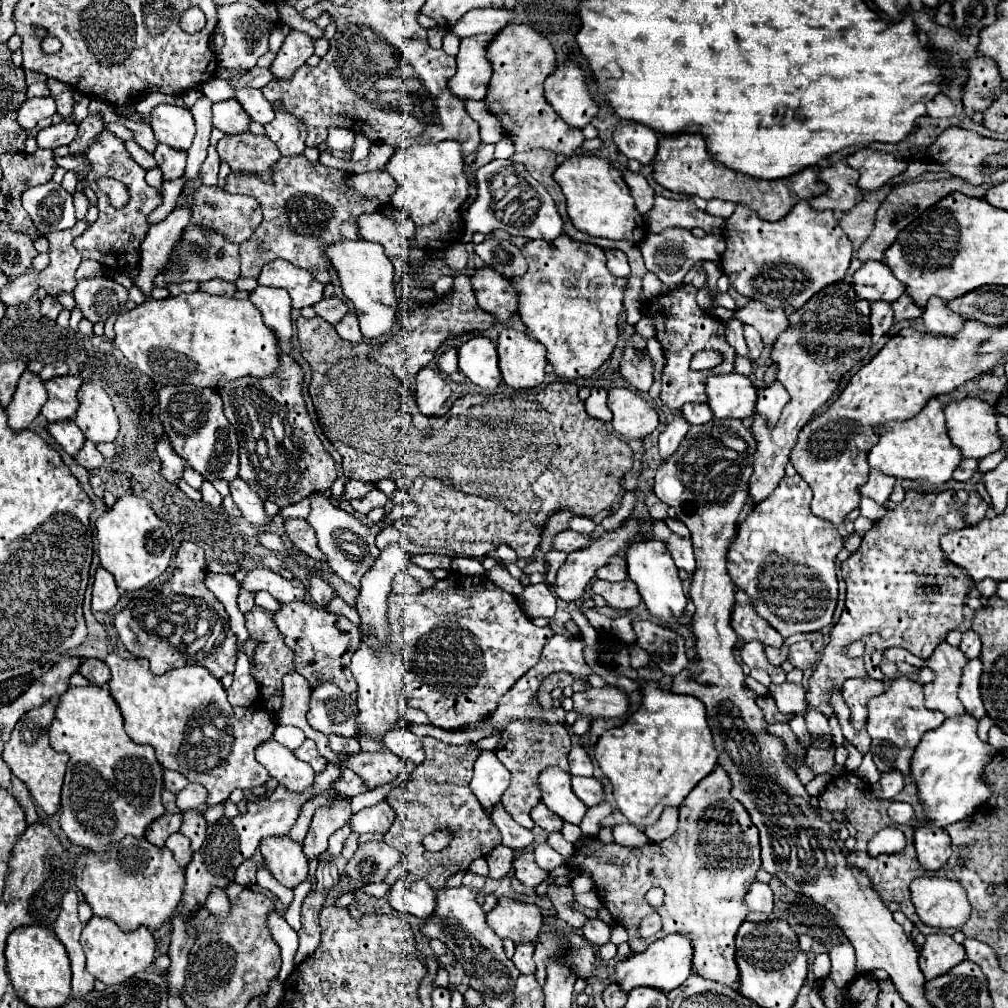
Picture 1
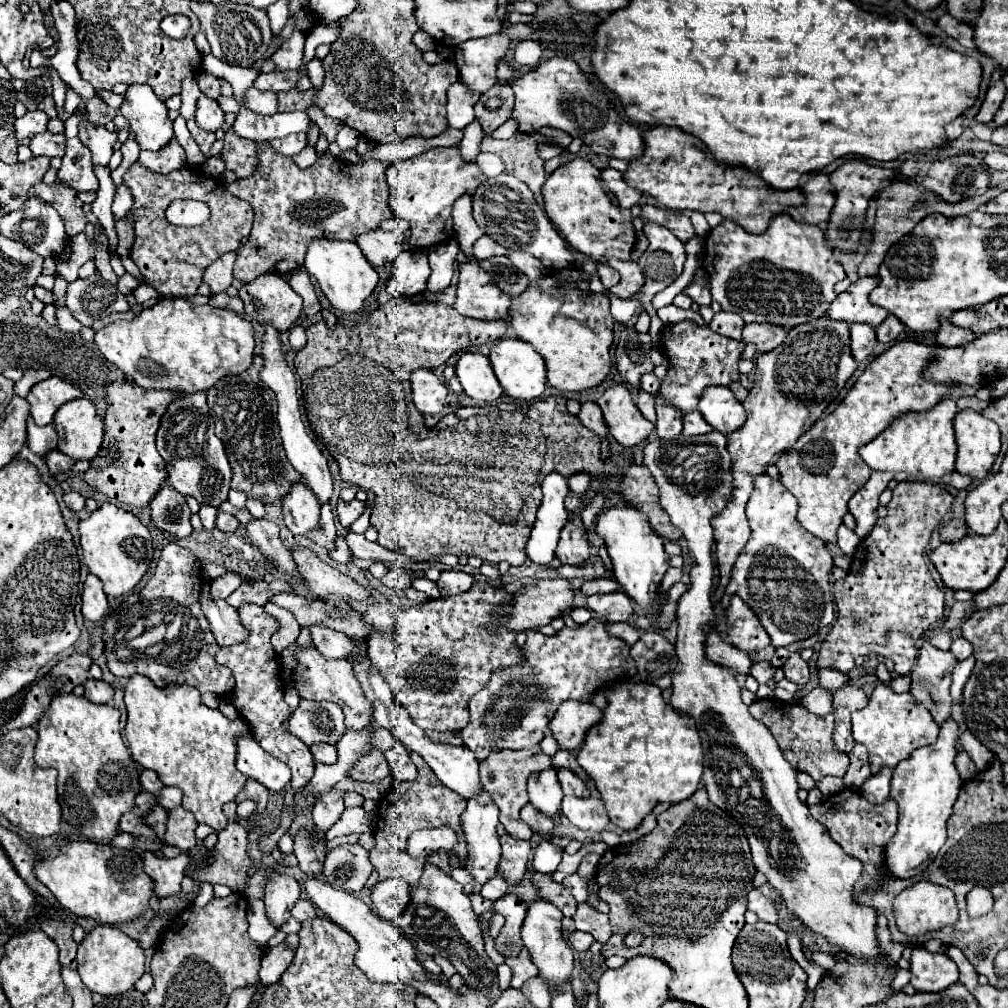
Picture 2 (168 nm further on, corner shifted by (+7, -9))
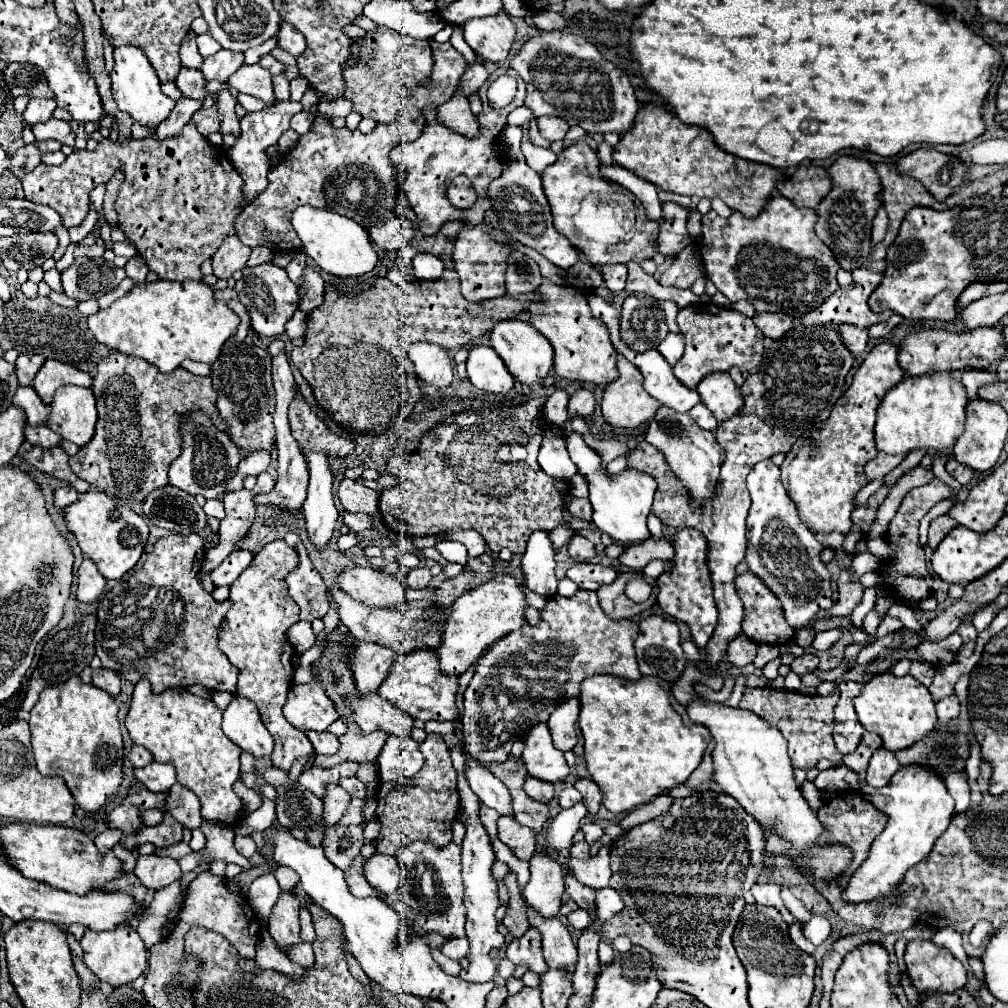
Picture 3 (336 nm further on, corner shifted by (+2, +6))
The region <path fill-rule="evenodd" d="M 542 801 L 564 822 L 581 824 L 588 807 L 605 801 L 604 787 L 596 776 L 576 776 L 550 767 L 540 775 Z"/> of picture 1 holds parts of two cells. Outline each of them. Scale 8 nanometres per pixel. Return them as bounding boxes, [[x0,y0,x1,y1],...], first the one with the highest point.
[[540,767,588,824],[571,775,605,807]]

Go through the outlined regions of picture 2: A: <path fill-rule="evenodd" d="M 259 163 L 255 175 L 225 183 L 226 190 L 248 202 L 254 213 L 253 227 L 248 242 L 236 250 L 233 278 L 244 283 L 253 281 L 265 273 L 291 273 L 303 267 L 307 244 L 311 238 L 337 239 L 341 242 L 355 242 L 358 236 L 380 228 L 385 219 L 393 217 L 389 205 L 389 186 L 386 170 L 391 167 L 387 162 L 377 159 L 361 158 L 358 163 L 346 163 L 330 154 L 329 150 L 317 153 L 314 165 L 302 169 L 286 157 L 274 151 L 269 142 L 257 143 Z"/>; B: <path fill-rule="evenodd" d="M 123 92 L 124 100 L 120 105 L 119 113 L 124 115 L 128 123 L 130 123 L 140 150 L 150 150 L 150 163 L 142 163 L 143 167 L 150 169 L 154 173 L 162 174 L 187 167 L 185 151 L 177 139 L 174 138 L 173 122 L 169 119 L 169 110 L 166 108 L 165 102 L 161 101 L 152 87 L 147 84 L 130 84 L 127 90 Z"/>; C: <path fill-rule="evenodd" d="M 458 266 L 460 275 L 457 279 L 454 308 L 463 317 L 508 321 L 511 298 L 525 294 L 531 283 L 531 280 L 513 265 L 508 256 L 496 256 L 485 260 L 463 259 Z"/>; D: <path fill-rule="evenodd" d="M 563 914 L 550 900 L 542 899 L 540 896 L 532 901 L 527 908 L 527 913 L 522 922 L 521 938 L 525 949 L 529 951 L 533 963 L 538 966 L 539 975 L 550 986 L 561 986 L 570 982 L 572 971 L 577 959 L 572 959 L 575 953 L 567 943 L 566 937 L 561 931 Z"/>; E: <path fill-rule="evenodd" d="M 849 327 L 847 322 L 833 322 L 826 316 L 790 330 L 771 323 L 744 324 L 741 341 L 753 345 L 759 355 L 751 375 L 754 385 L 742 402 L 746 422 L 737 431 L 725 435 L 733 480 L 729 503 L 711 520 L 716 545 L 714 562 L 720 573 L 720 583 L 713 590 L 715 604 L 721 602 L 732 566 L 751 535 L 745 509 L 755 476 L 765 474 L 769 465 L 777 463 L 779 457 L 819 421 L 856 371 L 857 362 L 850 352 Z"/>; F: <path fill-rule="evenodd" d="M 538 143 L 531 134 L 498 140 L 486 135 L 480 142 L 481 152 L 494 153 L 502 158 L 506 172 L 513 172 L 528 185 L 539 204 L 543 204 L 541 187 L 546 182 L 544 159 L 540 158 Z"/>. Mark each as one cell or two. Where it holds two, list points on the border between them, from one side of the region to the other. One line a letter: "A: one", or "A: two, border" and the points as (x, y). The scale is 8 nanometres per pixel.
A: one
B: two, border (173, 138), (164, 146), (150, 151)
C: two, border (478, 260), (477, 262), (489, 273), (495, 284), (511, 297)
D: one
E: two, border (787, 330), (786, 336), (778, 346), (759, 354)
F: one

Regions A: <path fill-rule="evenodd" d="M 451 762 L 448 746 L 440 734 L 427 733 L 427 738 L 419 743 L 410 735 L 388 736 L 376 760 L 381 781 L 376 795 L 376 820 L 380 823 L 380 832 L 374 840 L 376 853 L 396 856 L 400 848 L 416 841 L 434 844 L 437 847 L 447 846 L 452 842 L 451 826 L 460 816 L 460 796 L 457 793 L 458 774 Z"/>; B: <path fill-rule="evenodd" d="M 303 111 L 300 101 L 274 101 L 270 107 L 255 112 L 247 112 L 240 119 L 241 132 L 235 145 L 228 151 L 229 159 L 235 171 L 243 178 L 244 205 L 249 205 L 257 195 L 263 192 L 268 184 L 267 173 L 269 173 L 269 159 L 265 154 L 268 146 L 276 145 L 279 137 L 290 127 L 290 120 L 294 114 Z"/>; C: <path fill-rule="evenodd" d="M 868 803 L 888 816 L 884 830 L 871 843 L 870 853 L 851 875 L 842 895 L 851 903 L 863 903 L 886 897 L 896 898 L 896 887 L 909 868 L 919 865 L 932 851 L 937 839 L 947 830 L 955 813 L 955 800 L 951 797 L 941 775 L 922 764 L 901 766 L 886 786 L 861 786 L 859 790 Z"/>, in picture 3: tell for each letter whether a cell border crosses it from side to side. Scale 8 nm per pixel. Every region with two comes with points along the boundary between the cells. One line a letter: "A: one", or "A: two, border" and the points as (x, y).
A: two, border (418, 743), (423, 755), (420, 768), (409, 778), (381, 782)
B: one
C: one

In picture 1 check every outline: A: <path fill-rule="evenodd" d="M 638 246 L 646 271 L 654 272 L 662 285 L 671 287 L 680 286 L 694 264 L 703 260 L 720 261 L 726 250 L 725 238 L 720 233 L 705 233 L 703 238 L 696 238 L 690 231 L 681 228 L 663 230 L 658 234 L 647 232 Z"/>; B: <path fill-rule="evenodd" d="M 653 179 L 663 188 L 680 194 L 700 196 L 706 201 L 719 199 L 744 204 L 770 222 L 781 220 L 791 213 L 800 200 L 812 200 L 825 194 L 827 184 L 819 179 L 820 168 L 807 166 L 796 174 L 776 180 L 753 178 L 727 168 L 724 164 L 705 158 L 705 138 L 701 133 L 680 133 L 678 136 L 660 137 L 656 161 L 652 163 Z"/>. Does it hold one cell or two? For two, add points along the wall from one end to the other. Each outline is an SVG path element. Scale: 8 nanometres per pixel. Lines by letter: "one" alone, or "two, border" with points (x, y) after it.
A: one
B: one

